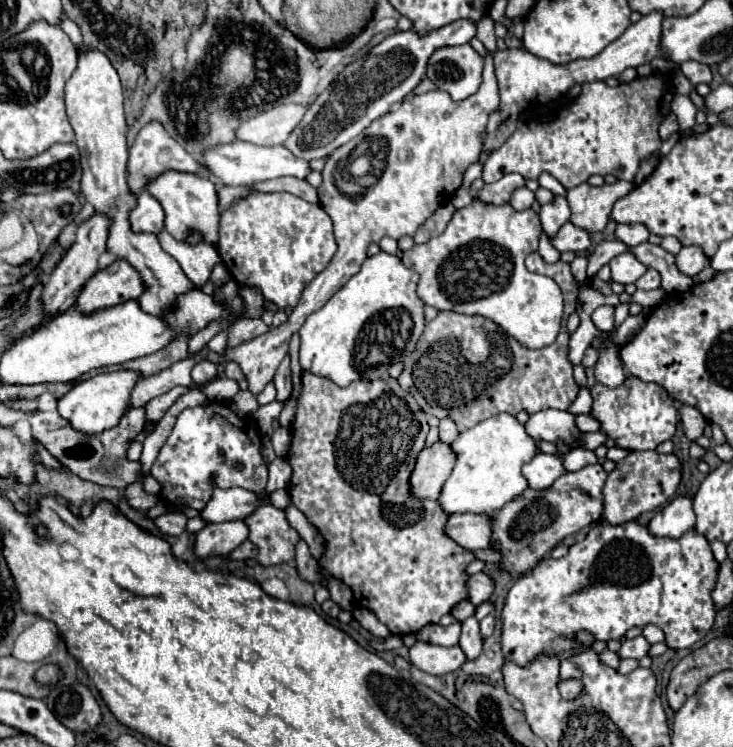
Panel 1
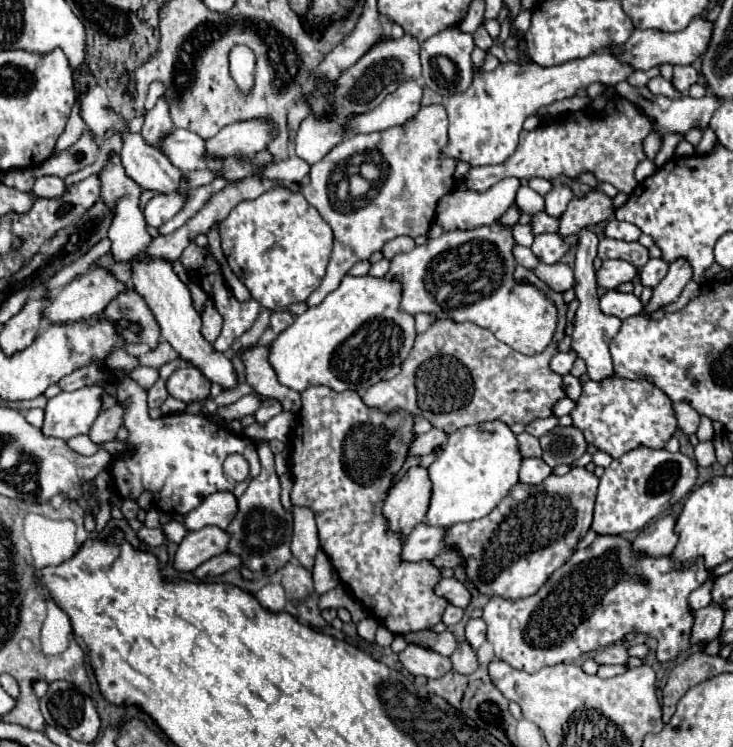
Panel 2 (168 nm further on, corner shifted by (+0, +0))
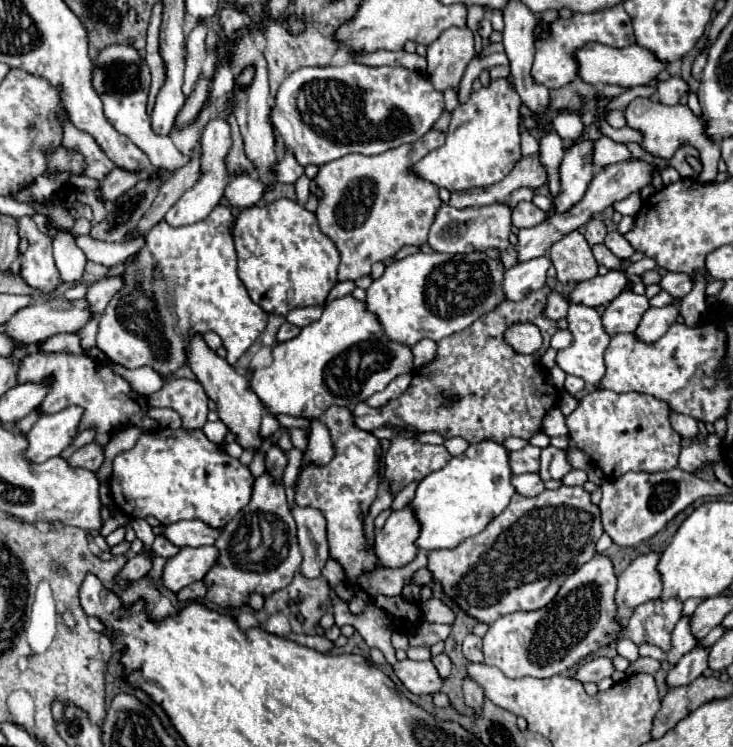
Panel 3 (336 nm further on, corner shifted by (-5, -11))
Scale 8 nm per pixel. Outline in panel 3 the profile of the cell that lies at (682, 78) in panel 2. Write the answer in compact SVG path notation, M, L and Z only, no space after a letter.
M673 76L667 82L659 82L657 92L659 92L663 104L677 104L681 100L681 96L689 94L689 84L681 76Z

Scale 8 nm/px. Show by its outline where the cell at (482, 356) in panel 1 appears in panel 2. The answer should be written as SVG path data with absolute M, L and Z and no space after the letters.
M516 267L514 279L526 281L544 291L544 295L558 309L560 333L554 335L554 341L542 353L528 357L474 323L436 319L426 333L416 337L410 357L402 363L402 373L366 389L362 393L362 401L384 413L408 411L414 417L420 415L446 433L484 421L502 421L510 427L514 423L528 425L534 419L550 417L554 403L566 397L562 377L556 375L548 363L552 355L558 353L556 345L564 337L568 305L564 303L562 293L546 289L546 285L542 285L542 281L538 281L538 277L524 267Z

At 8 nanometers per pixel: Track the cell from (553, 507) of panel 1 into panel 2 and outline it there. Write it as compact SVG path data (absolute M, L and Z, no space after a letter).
M582 467L570 469L562 477L550 475L540 485L516 483L490 515L446 529L444 543L464 559L466 579L482 595L530 597L568 561L576 543L588 533L596 489L598 477Z

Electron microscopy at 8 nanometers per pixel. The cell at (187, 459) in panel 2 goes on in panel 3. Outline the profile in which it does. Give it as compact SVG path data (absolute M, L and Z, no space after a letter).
M157 428L155 432L141 434L131 450L117 454L117 458L113 460L113 474L109 480L109 488L115 506L129 518L155 516L165 526L179 520L197 518L215 528L223 528L241 508L249 504L253 482L255 476L251 476L251 470L243 466L237 458L231 458L223 450L223 446L211 444L211 440L201 430L187 432L185 428L179 430Z

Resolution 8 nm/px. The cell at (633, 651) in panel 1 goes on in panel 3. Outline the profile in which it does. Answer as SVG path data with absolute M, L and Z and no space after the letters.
M593 658L593 660L589 660L589 662L585 662L577 672L575 672L575 678L579 680L579 682L599 682L599 680L603 680L603 678L607 678L607 676L611 676L615 672L615 666L613 666L613 662L609 660L609 658Z

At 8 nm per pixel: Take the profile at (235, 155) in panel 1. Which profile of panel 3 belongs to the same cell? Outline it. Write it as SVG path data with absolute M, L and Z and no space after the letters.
M107 46L99 52L99 58L93 66L93 86L103 100L107 120L121 132L127 134L147 156L149 160L161 168L175 172L187 164L191 158L175 148L169 136L159 136L151 130L151 118L147 114L147 92L149 92L149 68L141 54L133 46Z

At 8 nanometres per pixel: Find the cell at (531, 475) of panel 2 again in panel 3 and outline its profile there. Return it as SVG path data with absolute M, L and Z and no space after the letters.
M531 472L513 476L511 478L511 484L515 486L515 490L521 496L537 496L537 494L541 494L545 490L545 484L543 484L541 476L539 474L531 474Z

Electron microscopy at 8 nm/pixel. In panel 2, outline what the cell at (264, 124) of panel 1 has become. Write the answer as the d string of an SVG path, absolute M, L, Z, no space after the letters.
M258 119L254 121L242 121L228 125L212 139L206 139L206 157L212 159L226 159L236 155L254 155L262 151L272 135L276 133L276 125L272 121L262 123Z

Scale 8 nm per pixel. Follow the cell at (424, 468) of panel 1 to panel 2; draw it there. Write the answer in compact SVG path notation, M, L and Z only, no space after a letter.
M410 467L384 501L382 515L388 523L388 529L408 537L412 529L424 521L428 503L430 479L426 477L426 469Z

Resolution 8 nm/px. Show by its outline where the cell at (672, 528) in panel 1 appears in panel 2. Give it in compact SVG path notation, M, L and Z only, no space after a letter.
M660 517L654 523L646 525L632 541L632 551L636 555L648 555L648 557L670 555L678 541L674 533L674 521L676 521L674 517Z

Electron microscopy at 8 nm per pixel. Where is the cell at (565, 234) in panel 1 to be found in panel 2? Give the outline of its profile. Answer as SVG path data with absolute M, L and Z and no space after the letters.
M542 233L542 237L534 237L532 253L542 263L552 265L558 263L570 247L574 247L574 235L562 237L560 233Z

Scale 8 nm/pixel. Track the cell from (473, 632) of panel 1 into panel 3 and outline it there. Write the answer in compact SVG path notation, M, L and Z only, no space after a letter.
M471 676L463 678L463 694L465 694L465 702L467 706L479 710L483 704L483 688L479 688L479 684L475 684L475 680L471 680Z

